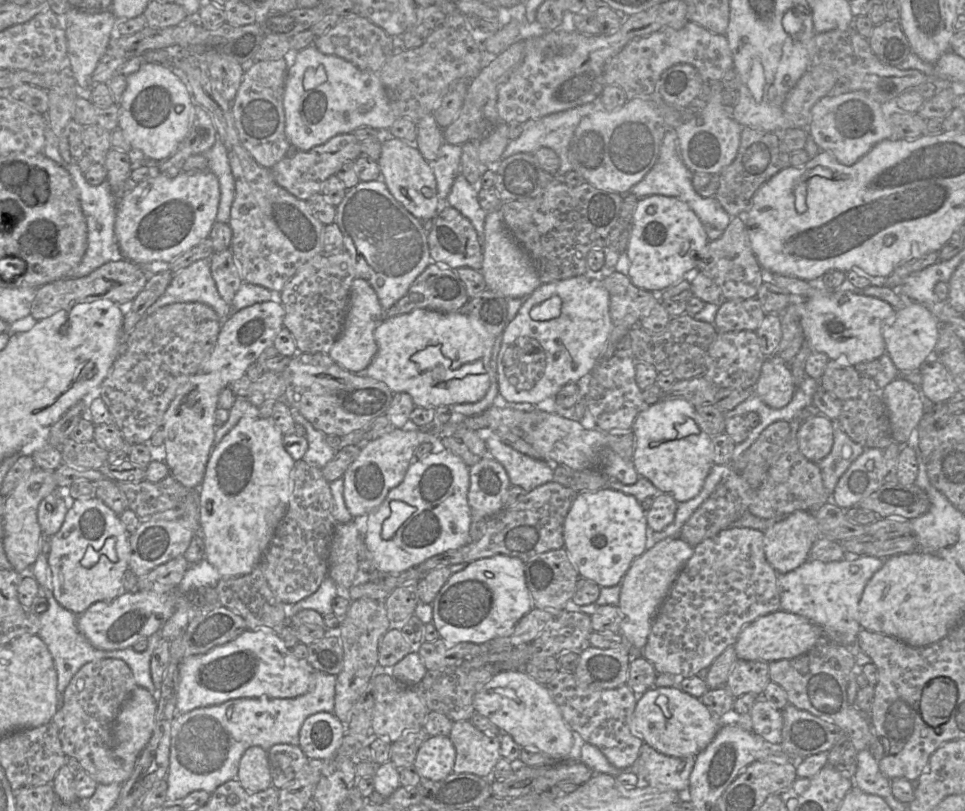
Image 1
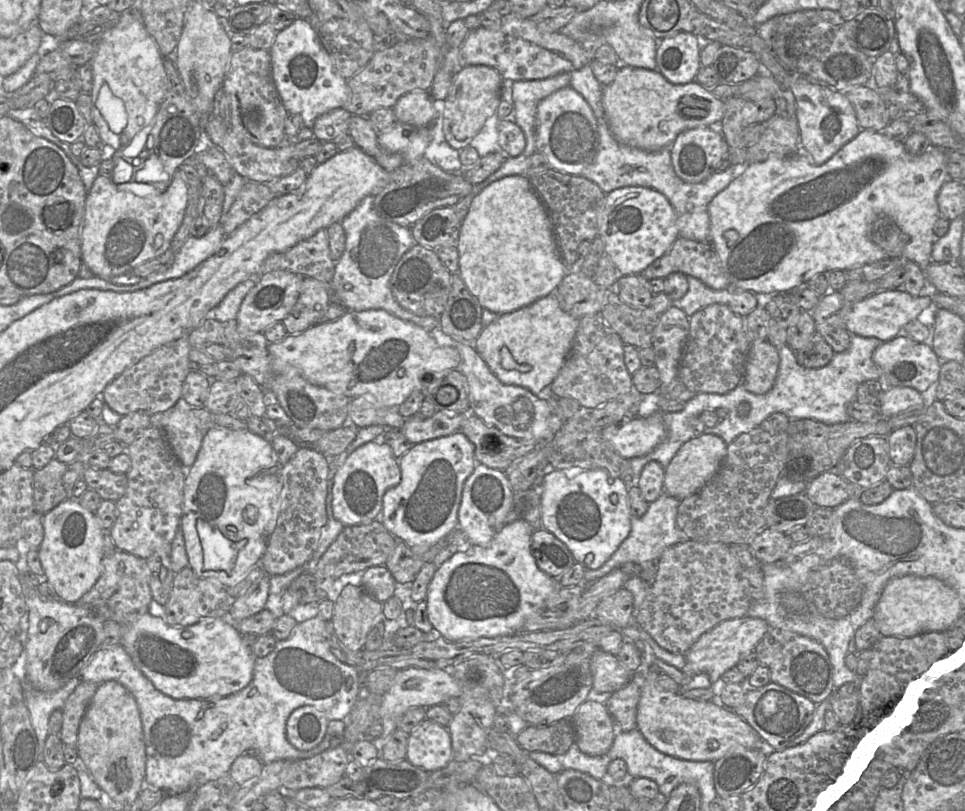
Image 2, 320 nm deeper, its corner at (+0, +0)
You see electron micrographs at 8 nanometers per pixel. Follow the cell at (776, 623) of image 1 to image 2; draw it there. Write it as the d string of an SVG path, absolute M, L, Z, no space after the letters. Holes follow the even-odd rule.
M749 616L722 621L699 639L684 654L685 675L707 674L712 686L718 687L720 677L728 670L737 666L741 659L755 651L757 643L769 629L769 624L761 618Z

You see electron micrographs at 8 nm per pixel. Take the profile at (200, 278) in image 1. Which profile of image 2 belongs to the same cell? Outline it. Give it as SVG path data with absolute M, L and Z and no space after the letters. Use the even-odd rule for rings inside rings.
M218 225L218 226L214 227L214 228L209 229L208 232L207 232L204 236L202 236L202 237L197 238L197 237L194 237L194 236L190 236L190 237L186 240L186 242L184 243L184 245L182 246L182 248L176 253L173 264L172 264L166 271L164 271L164 272L162 272L162 273L155 273L155 274L153 274L153 275L149 275L149 276L143 278L143 279L141 280L140 289L136 289L136 290L121 290L121 292L134 292L134 291L137 291L137 290L141 290L141 289L148 288L148 287L150 287L150 286L152 286L152 285L154 285L154 284L156 284L156 283L160 283L160 282L163 282L163 281L166 281L166 280L169 280L169 279L176 279L176 278L180 278L180 277L182 277L182 276L184 276L185 274L187 274L188 272L190 272L191 270L193 270L195 267L197 267L199 264L201 264L203 261L205 261L207 258L209 258L210 256L212 256L212 255L214 255L215 253L217 253L217 252L219 251L220 247L221 247L221 244L222 244L223 239L225 238L225 236L226 236L226 234L225 234L225 232L224 232L224 230L223 230L222 225Z

